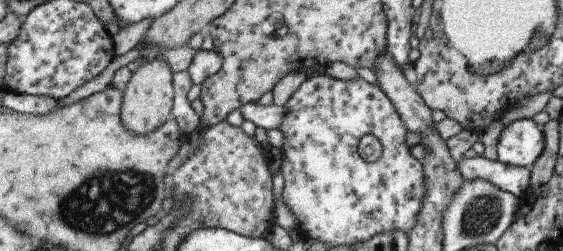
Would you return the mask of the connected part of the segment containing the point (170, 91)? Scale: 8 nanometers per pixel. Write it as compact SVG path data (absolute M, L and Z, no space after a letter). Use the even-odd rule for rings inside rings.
M157 58L133 68L131 78L123 88L120 108L122 123L131 135L147 134L164 125L171 116L174 105L173 73L167 61Z

